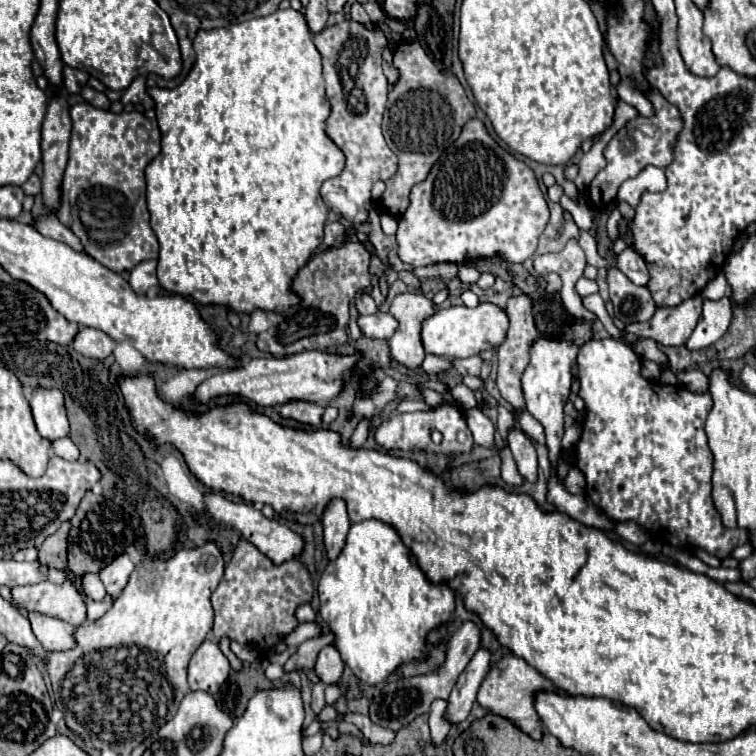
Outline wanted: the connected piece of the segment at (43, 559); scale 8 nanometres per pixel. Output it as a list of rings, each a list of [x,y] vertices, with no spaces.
[[[63,522],[63,526],[59,526],[59,530],[49,536],[41,548],[39,548],[39,562],[49,566],[49,568],[57,568],[57,570],[65,570],[67,568],[67,534],[69,534],[71,524]]]

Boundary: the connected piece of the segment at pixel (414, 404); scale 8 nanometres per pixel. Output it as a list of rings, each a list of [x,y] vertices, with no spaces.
[[[401,400],[397,410],[399,412],[417,412],[417,410],[429,410],[429,406],[421,400]]]

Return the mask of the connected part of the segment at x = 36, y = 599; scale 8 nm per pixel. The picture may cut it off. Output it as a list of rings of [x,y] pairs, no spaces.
[[[73,574],[63,584],[37,582],[31,586],[13,586],[13,606],[35,610],[53,618],[61,618],[71,626],[83,626],[87,620],[85,596],[73,584]]]

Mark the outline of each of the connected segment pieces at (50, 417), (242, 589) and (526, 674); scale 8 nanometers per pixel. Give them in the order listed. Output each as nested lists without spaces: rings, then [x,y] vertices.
[[[35,388],[29,396],[29,406],[35,418],[37,432],[55,442],[69,436],[69,422],[63,406],[63,394],[59,390],[41,390]]]
[[[245,538],[233,550],[233,558],[225,568],[225,574],[211,596],[215,610],[213,634],[217,640],[227,636],[245,646],[253,646],[261,658],[265,658],[275,646],[279,646],[297,626],[295,610],[313,598],[313,578],[307,566],[299,558],[291,558],[283,564],[273,564],[255,544]]]
[[[507,654],[497,664],[493,664],[489,674],[485,676],[485,680],[479,688],[479,694],[477,694],[477,702],[483,708],[493,710],[493,714],[513,720],[525,734],[529,734],[533,740],[539,740],[539,738],[543,738],[543,732],[545,732],[545,726],[535,710],[535,694],[539,690],[541,692],[557,692],[555,684],[551,680],[547,680],[545,676],[541,676],[535,668],[531,668],[523,658]]]

